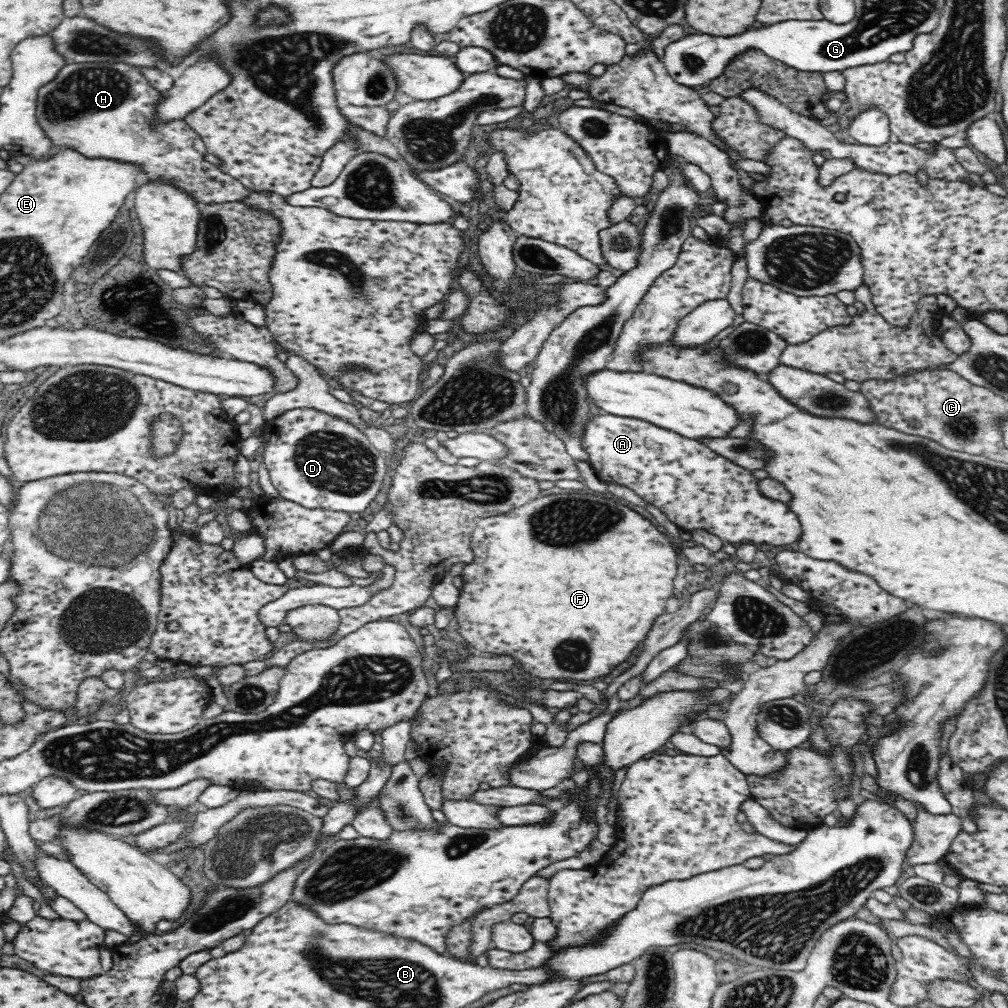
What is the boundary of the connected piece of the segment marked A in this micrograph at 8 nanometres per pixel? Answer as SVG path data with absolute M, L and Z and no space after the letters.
M604 414L592 416L584 428L580 443L582 451L588 455L587 462L602 480L614 480L622 486L629 487L646 503L658 506L681 529L688 531L703 528L725 543L764 542L782 546L796 543L800 538L800 521L786 503L766 498L758 491L759 480L752 476L748 469L716 454L698 439L686 438L636 418Z

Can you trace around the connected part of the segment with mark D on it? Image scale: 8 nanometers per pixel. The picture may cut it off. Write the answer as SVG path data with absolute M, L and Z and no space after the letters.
M292 408L267 421L263 461L280 497L305 506L362 512L380 491L388 466L368 437L345 419L315 408Z

